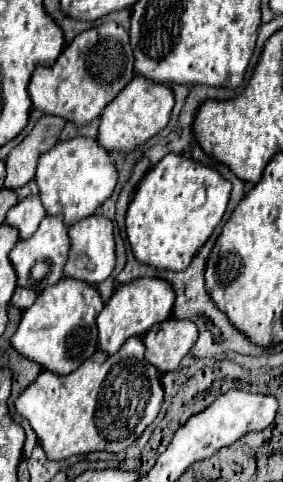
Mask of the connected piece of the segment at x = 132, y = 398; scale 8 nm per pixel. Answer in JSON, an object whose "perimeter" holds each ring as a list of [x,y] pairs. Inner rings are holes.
{"perimeter":[[[132,336],[116,354],[108,356],[96,352],[78,370],[66,376],[46,370],[40,372],[40,376],[18,396],[16,412],[30,422],[50,460],[96,450],[118,454],[142,436],[158,416],[164,394],[160,374],[156,366],[144,358],[144,350],[142,340]]]}

